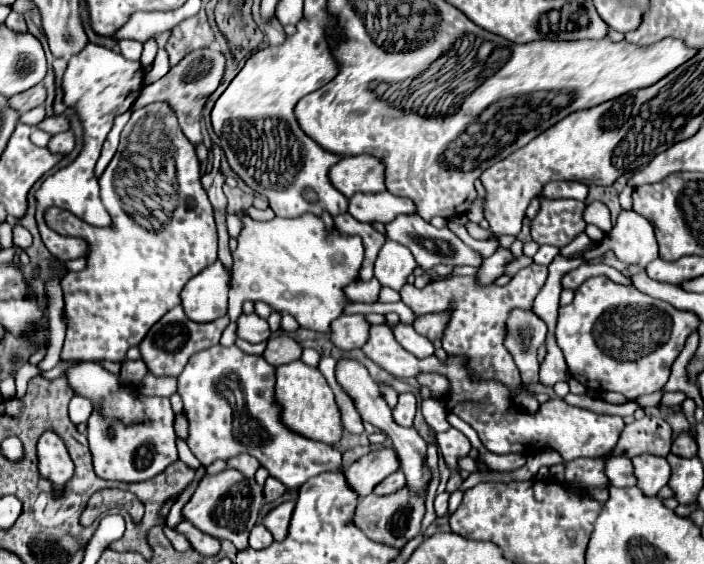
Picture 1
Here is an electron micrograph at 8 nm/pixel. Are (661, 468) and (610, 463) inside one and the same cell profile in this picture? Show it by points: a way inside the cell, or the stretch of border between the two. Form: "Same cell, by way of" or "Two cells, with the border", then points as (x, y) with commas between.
Two cells, with the border (632, 459), (633, 466), (635, 467), (635, 474), (637, 475), (638, 480), (637, 487)

